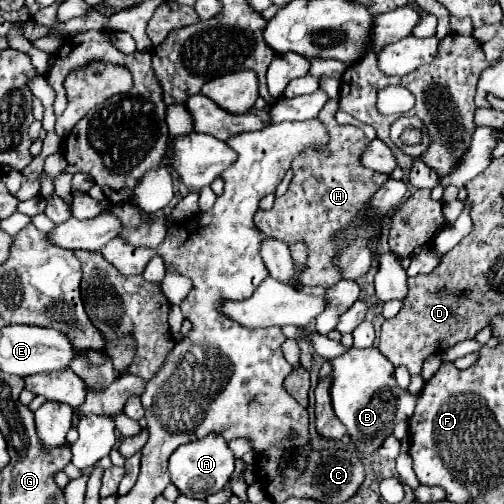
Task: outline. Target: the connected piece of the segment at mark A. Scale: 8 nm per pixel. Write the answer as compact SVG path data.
M208 434L202 440L178 446L168 460L168 472L170 472L170 482L180 490L180 494L204 500L206 496L220 492L230 482L230 476L234 472L234 456L222 436Z

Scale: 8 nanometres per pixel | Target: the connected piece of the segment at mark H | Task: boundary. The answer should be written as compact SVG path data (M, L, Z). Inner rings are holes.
M328 100L318 115L330 132L328 148L302 152L294 162L294 176L290 180L288 192L274 200L274 206L266 212L258 210L254 224L266 238L284 240L286 244L304 242L308 248L308 264L300 272L302 286L322 286L332 288L340 280L340 272L332 266L332 232L338 232L342 226L350 224L354 216L366 206L368 196L376 192L386 180L388 174L372 172L360 164L360 152L368 146L368 140L360 128L340 126L334 118L338 110L338 100Z

